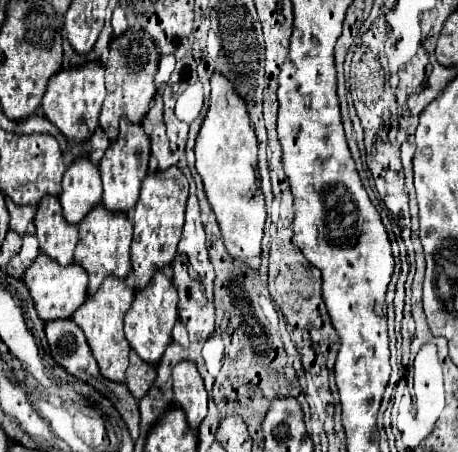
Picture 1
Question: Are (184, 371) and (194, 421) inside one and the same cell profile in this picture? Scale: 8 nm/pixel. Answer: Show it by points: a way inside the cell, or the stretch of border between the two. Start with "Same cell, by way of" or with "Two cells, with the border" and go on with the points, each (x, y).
Same cell, by way of (195, 408)

